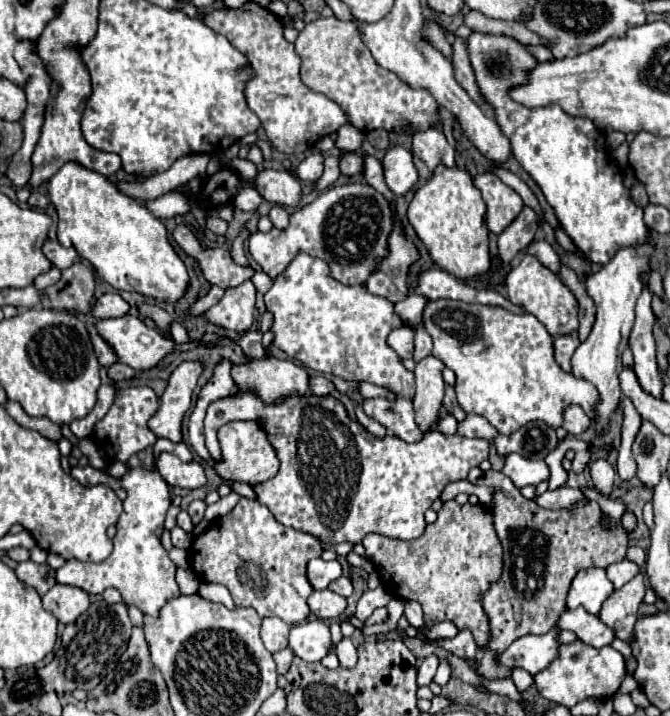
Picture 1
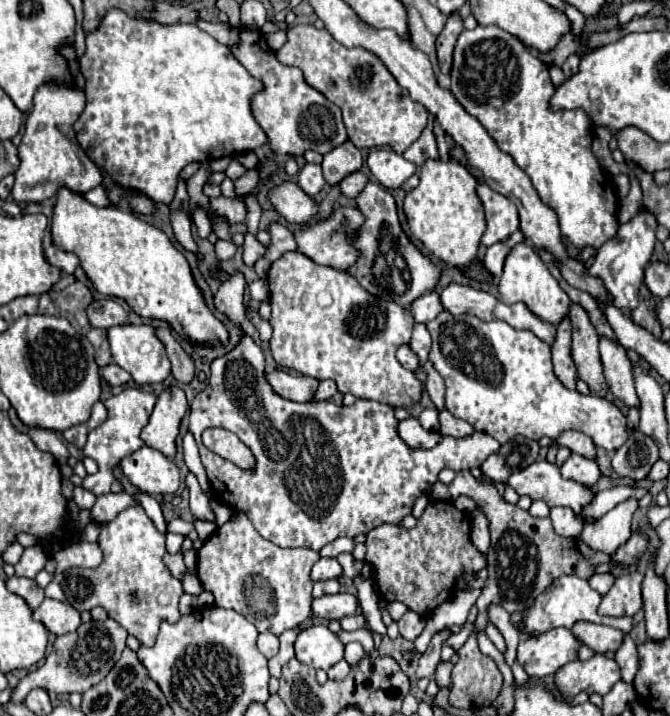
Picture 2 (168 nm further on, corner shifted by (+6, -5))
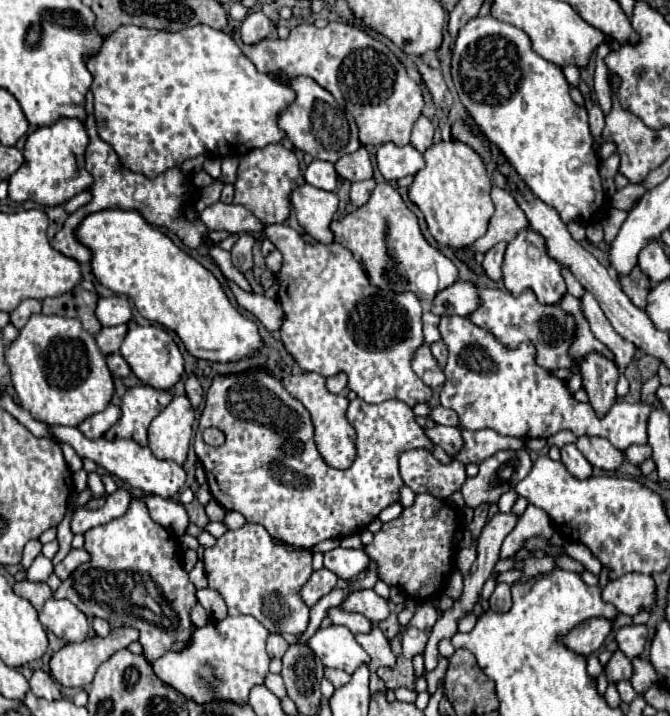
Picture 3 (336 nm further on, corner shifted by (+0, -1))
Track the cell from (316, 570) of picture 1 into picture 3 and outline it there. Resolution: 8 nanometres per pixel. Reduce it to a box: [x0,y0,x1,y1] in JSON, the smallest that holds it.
[323,549,369,579]

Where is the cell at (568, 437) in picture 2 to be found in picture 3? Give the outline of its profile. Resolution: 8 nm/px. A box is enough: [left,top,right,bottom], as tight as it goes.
[577,437,623,471]

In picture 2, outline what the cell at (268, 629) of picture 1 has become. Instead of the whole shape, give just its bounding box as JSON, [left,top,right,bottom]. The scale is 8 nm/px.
[257,631,279,659]

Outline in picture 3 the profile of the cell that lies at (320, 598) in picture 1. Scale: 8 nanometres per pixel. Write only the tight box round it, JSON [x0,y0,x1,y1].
[343,589,389,623]

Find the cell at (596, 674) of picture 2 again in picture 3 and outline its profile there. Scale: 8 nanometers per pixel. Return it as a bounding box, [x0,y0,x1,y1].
[605,651,633,683]

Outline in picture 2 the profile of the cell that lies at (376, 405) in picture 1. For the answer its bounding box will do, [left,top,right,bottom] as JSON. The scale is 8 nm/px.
[397,417,441,449]

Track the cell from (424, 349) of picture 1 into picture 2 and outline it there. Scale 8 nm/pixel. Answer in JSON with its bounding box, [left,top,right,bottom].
[409,323,431,365]

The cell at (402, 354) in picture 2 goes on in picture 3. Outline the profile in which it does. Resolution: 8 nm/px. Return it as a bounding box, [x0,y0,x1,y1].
[413,345,445,387]

